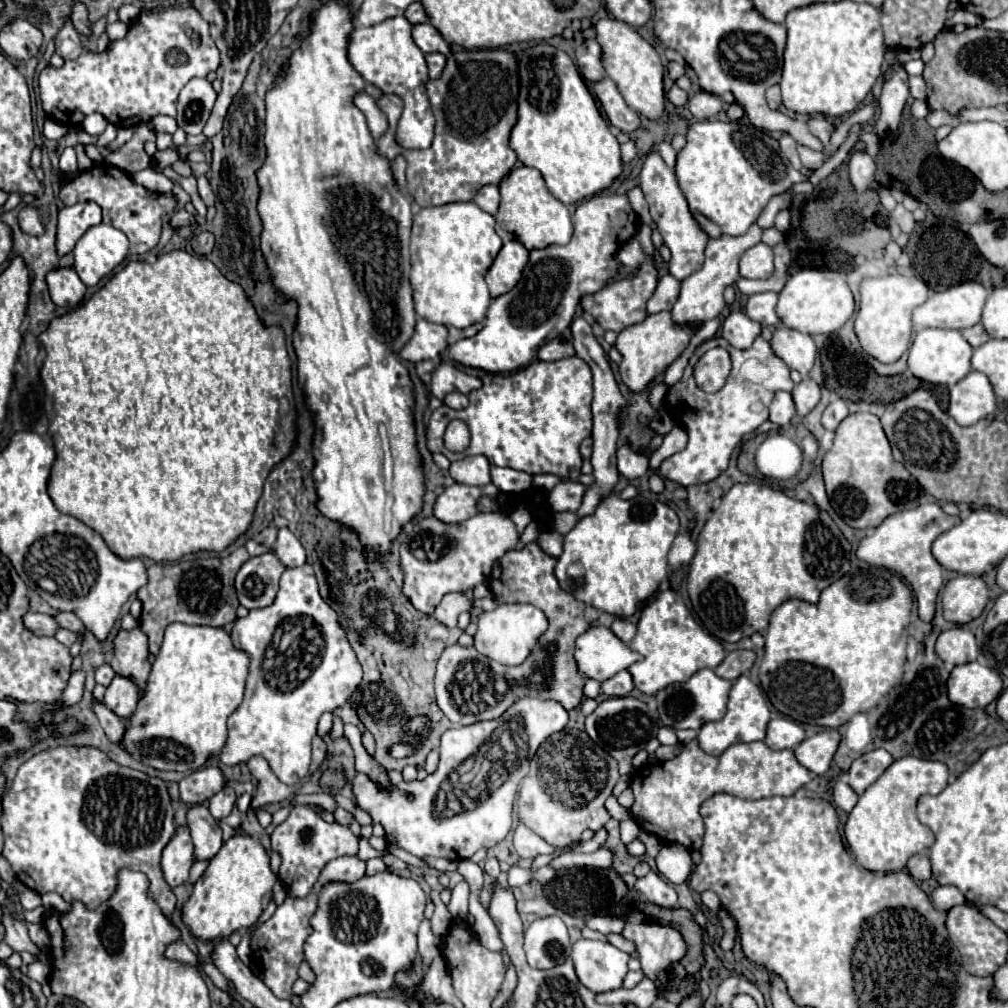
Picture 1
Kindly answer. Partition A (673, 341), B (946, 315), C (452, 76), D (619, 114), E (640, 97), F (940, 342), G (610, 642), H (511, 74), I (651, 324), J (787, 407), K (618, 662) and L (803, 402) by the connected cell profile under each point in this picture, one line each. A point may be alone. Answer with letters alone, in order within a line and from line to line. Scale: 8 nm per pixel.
A I
B
C H
D
E
F
G K
J
L

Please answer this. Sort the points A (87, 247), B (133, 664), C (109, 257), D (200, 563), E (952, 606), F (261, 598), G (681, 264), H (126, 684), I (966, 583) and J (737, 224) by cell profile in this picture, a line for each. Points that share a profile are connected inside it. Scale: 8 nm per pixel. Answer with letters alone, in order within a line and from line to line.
A C
B
D
E I
F
G
H
J

